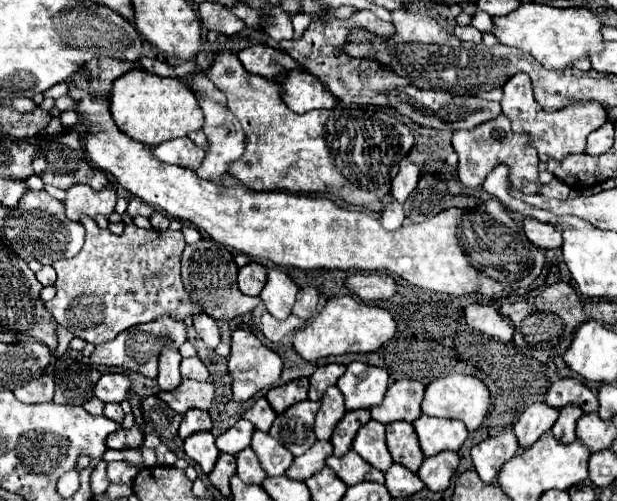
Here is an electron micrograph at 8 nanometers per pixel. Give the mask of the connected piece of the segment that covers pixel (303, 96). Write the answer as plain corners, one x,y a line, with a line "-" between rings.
290,71
282,79
282,99
294,113
312,109
334,109
336,97
322,85
322,81
306,71

